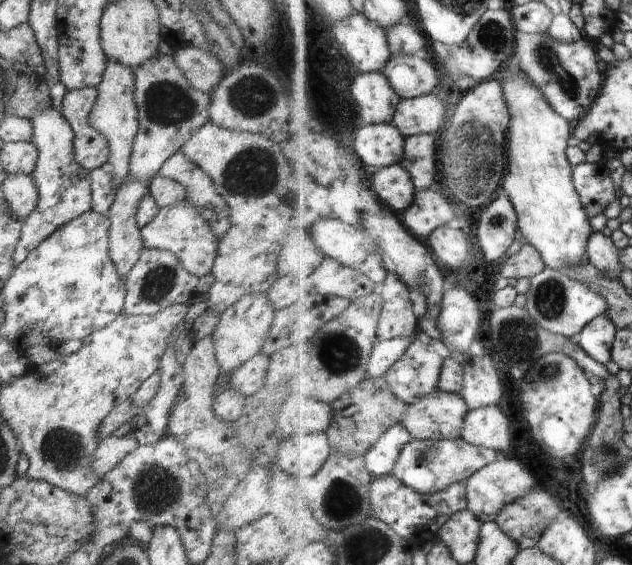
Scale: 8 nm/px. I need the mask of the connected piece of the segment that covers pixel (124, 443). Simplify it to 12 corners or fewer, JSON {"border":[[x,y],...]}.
{"border":[[131,436],[100,440],[93,452],[92,472],[108,474],[139,447]]}

